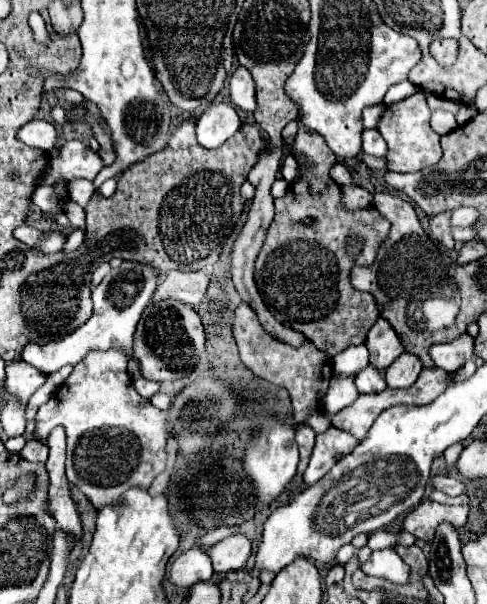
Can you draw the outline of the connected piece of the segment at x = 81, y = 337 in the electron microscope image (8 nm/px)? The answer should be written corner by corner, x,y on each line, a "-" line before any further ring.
124,260
118,272
112,268
102,284
92,290
92,300
94,300
94,314
88,322
84,322
80,328
74,332
50,340
46,344
36,344
30,342
24,348
24,362
32,364
40,372
52,374
60,370
64,364
78,364
82,356
90,350
106,350
106,348
122,348
128,356
132,356
132,336
136,330
136,324
144,312
144,308
150,304
154,290
160,284
160,272
152,264
142,264
142,262
130,262

